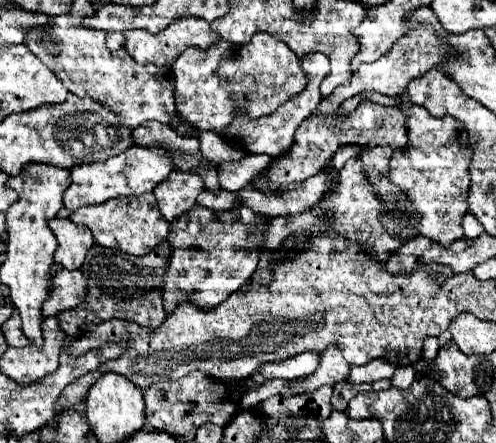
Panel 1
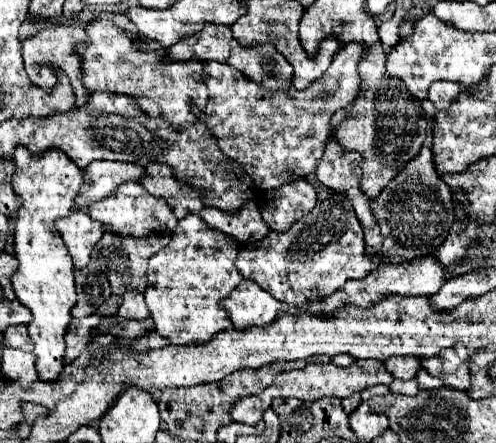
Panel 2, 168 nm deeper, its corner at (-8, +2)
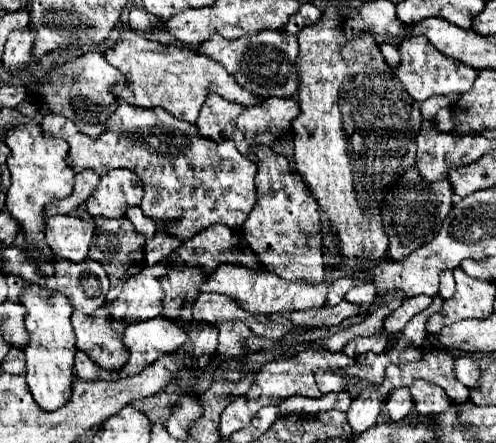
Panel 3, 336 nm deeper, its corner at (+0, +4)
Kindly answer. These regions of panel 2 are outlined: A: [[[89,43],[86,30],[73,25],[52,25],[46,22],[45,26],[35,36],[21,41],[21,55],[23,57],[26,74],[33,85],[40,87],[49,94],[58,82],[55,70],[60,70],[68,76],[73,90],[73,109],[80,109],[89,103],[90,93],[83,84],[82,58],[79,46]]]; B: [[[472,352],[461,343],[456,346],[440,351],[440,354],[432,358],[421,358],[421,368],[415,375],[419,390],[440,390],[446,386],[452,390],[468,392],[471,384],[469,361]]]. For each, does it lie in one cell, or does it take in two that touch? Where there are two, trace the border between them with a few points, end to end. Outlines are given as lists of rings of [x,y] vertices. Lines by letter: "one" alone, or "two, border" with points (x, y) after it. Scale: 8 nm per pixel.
A: one
B: two, border (421, 368), (433, 376), (439, 377), (445, 385)

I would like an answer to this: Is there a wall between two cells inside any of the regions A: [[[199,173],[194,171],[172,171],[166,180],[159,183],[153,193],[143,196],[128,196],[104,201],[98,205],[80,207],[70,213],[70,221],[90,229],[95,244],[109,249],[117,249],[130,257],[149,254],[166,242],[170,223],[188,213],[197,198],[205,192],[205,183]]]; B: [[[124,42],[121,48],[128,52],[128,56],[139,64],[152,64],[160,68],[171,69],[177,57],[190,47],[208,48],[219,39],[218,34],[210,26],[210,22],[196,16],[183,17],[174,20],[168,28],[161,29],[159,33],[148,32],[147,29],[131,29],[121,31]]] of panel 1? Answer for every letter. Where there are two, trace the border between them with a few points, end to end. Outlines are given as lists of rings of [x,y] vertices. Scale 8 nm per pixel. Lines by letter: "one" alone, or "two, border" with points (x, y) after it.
A: two, border (153, 193), (156, 207), (169, 223)
B: one

